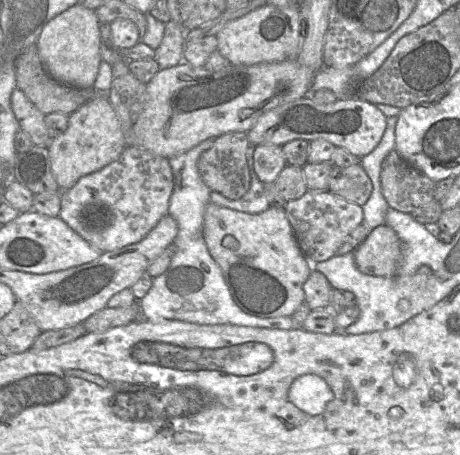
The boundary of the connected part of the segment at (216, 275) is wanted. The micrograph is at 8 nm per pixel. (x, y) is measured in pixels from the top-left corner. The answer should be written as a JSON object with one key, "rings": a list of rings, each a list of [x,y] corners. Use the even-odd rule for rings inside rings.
{"rings":[[[208,138],[190,150],[168,159],[174,179],[168,214],[175,219],[178,233],[168,269],[154,277],[148,293],[139,300],[141,315],[148,321],[179,320],[199,325],[232,324],[268,329],[301,328],[292,317],[259,318],[243,312],[234,302],[218,264],[209,253],[203,237],[203,215],[211,190],[202,181],[197,161],[216,138]]]}

